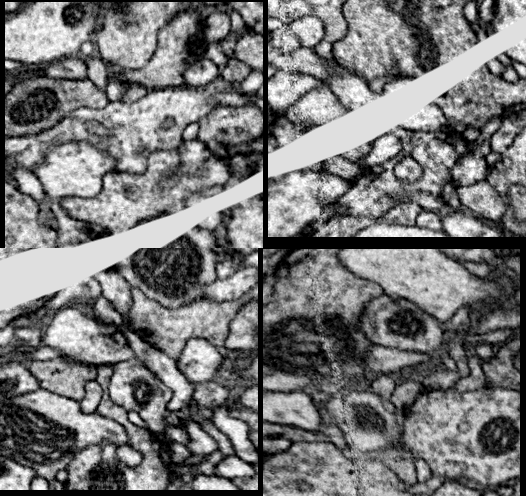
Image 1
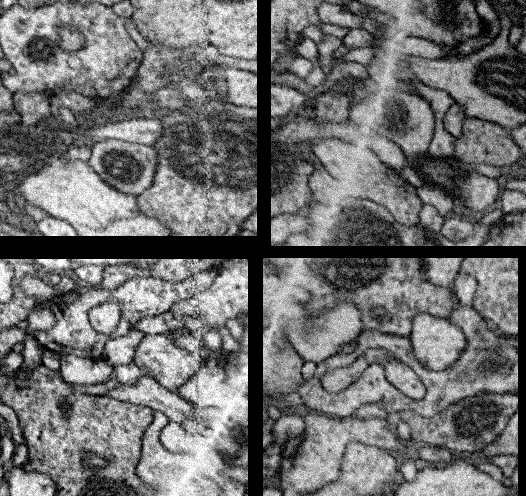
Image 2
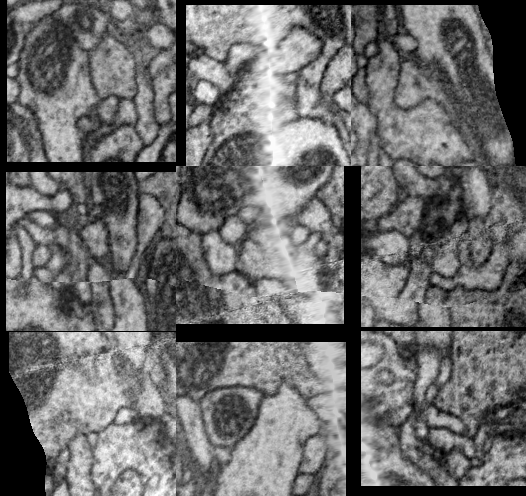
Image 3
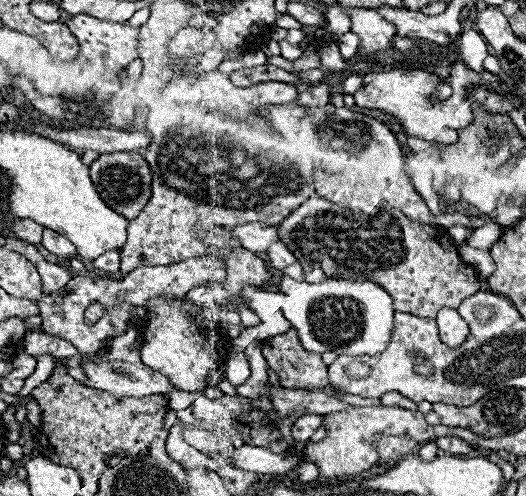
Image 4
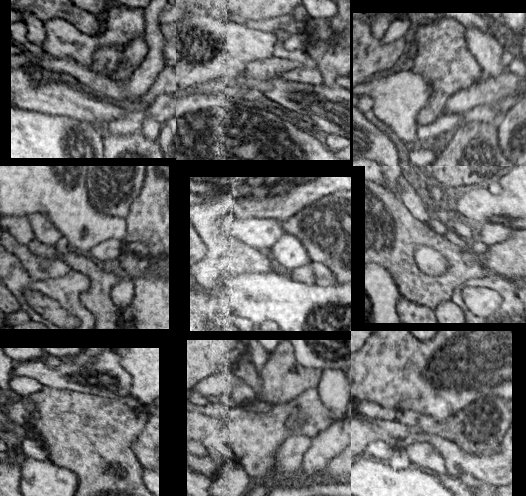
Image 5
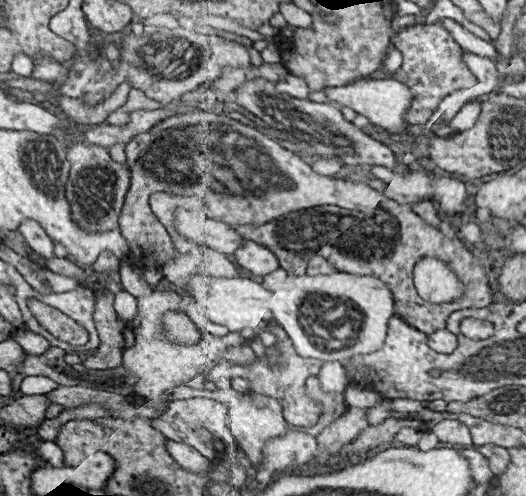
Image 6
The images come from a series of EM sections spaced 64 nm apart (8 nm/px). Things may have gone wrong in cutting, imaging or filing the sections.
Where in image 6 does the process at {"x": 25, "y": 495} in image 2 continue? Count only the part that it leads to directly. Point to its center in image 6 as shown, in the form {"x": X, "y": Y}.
{"x": 89, "y": 469}

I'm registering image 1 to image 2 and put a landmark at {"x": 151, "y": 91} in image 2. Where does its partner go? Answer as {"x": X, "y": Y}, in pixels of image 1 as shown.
{"x": 394, "y": 402}

